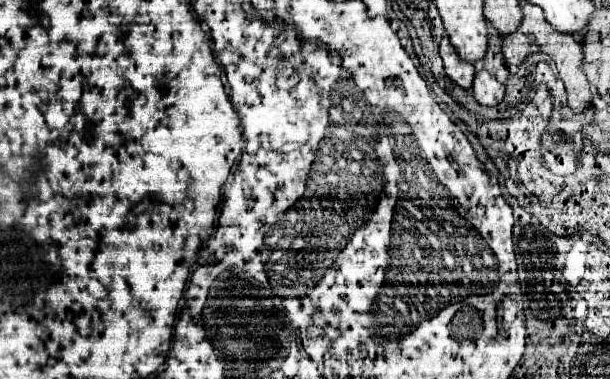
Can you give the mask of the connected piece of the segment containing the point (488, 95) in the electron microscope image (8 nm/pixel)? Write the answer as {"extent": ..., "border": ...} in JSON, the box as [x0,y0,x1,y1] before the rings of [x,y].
{"extent":[473,70,505,106],"border":[[[481,70],[475,74],[473,80],[473,94],[479,104],[495,106],[505,96],[505,84],[501,84],[495,76],[491,76],[487,70]]]}

